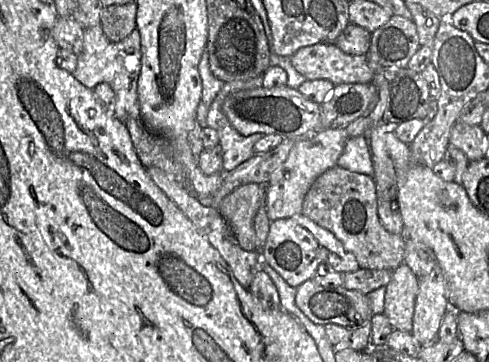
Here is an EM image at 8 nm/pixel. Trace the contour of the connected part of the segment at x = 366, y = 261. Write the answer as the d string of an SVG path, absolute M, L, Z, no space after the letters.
M335 166L321 174L307 192L302 214L330 231L351 252L362 269L395 270L404 259L404 234L391 234L381 224L377 210L376 184L373 177Z

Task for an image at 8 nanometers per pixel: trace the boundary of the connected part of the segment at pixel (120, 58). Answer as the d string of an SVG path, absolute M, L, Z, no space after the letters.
M94 26L84 29L84 43L82 52L78 55L78 63L75 71L72 73L76 80L83 86L94 89L99 83L107 83L113 89L116 96L115 117L120 121L128 118L141 119L140 107L137 94L138 78L141 70L141 39L136 36L136 41L124 51L124 44L112 42L103 33L101 26Z

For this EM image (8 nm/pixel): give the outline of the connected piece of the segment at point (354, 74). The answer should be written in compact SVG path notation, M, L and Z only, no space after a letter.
M333 43L300 48L290 60L307 80L326 80L334 85L371 83L373 80L368 54L349 55Z

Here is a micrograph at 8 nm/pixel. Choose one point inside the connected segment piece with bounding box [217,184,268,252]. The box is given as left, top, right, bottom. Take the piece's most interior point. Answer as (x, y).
(239, 208)

